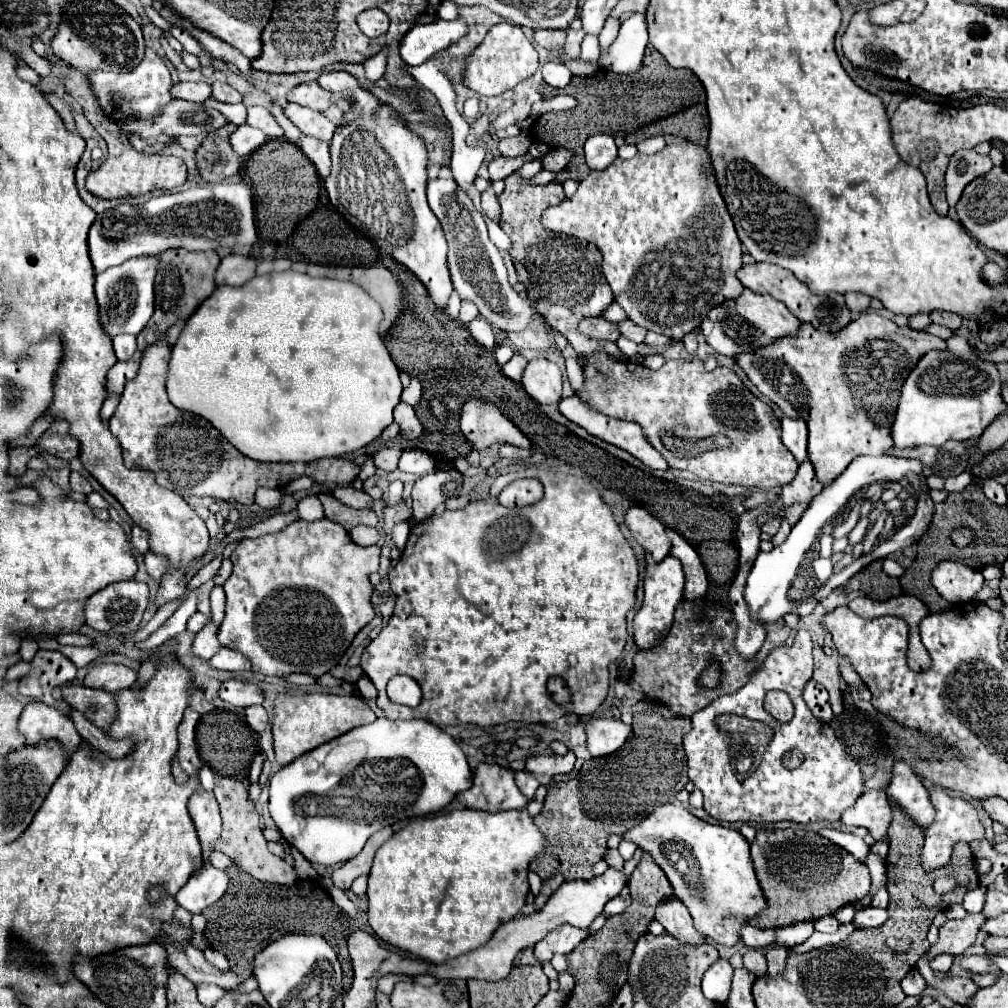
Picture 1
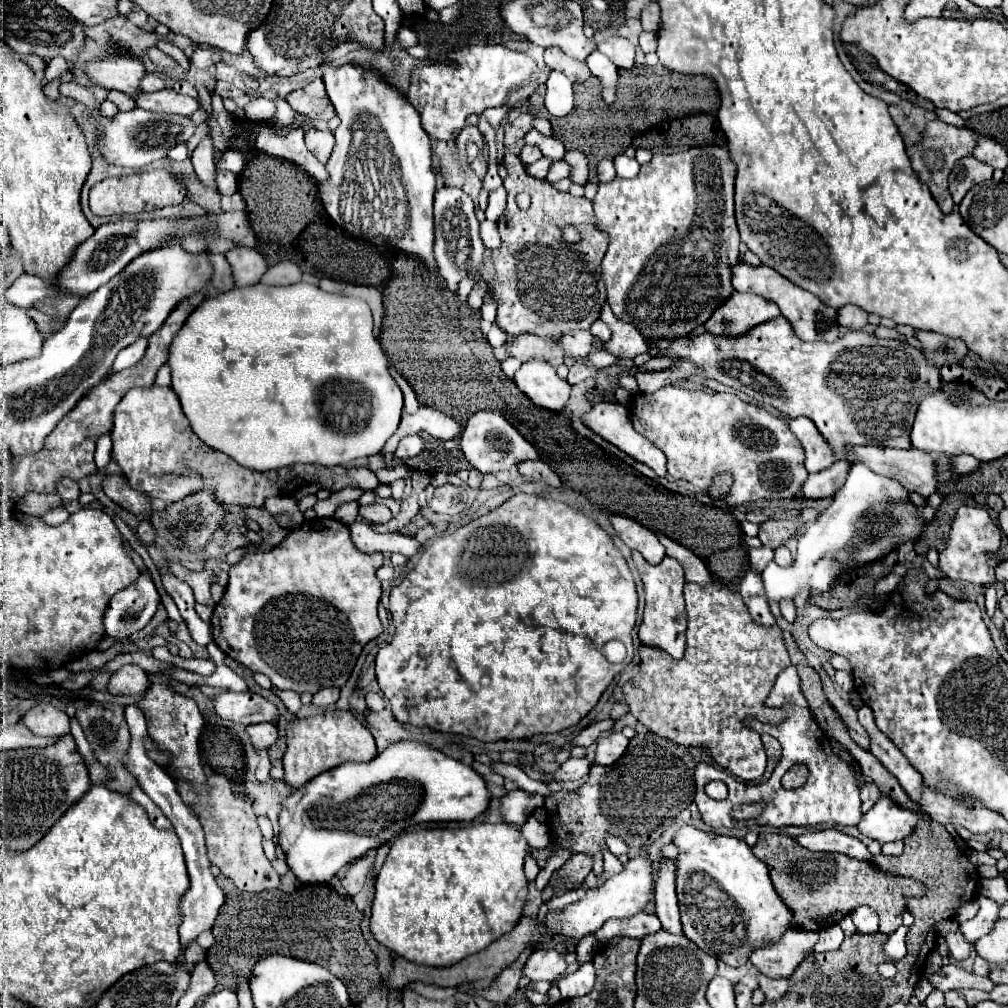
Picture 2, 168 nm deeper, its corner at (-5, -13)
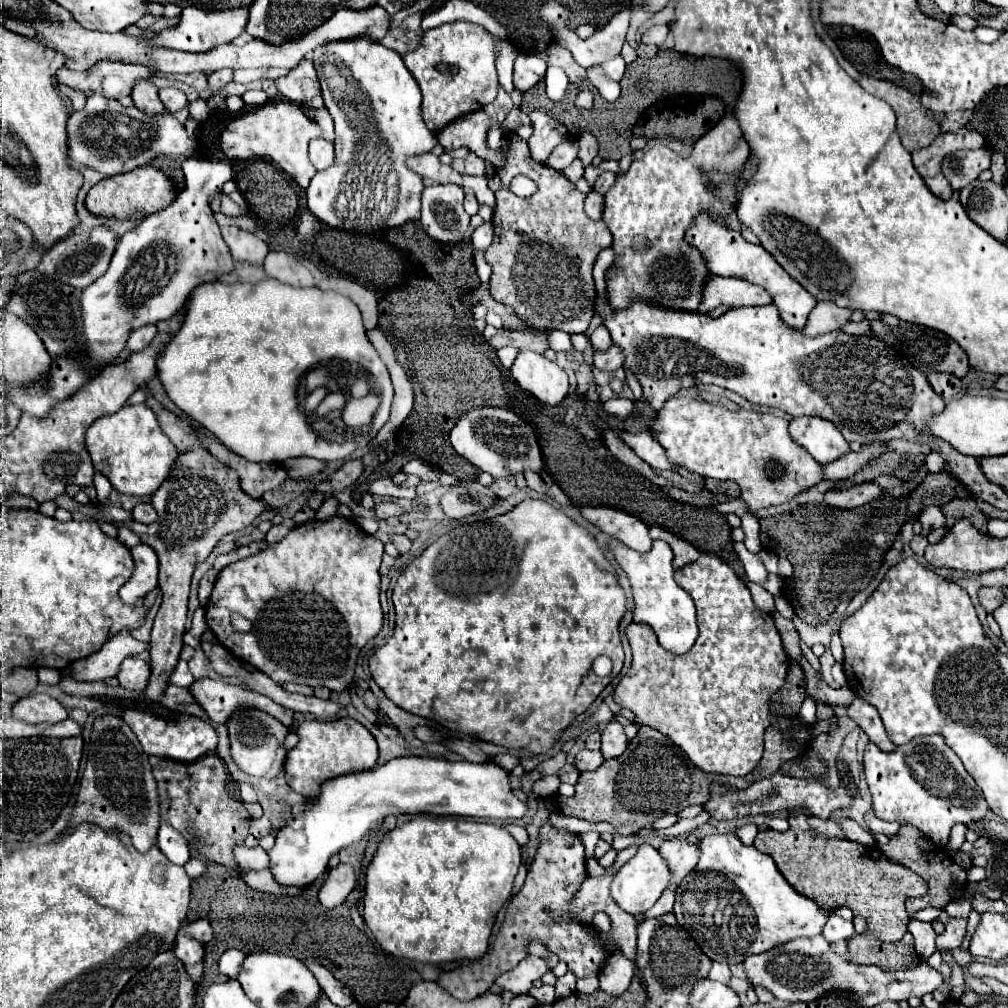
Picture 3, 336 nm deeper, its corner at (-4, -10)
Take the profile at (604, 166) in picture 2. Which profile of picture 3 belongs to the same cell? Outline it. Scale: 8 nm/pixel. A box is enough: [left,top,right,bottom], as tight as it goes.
[593,171,615,193]

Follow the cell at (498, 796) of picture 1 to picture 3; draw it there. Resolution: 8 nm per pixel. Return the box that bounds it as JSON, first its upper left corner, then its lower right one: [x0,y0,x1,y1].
[531,775,559,797]

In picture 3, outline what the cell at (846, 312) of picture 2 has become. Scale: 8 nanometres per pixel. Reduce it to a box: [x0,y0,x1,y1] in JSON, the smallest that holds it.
[803,303,851,335]

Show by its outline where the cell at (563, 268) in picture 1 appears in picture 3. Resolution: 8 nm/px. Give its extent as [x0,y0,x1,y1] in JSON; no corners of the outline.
[437,111,611,333]

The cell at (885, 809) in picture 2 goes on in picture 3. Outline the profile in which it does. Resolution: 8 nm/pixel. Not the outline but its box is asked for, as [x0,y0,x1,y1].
[863,735,989,847]

